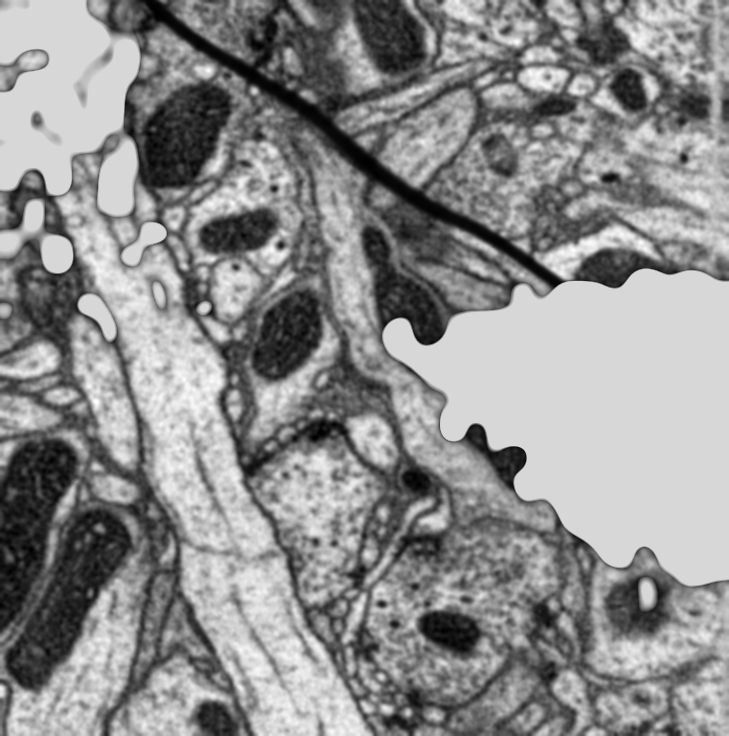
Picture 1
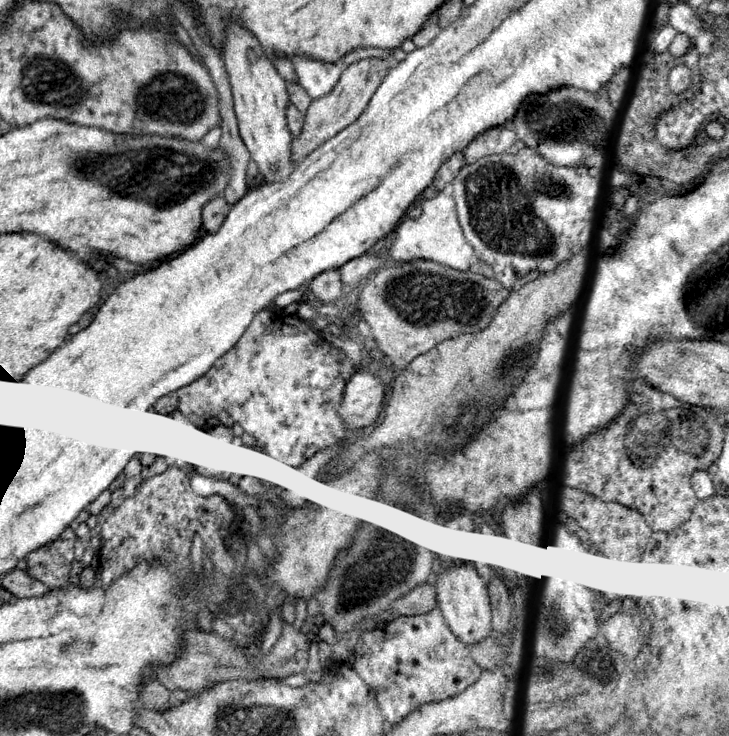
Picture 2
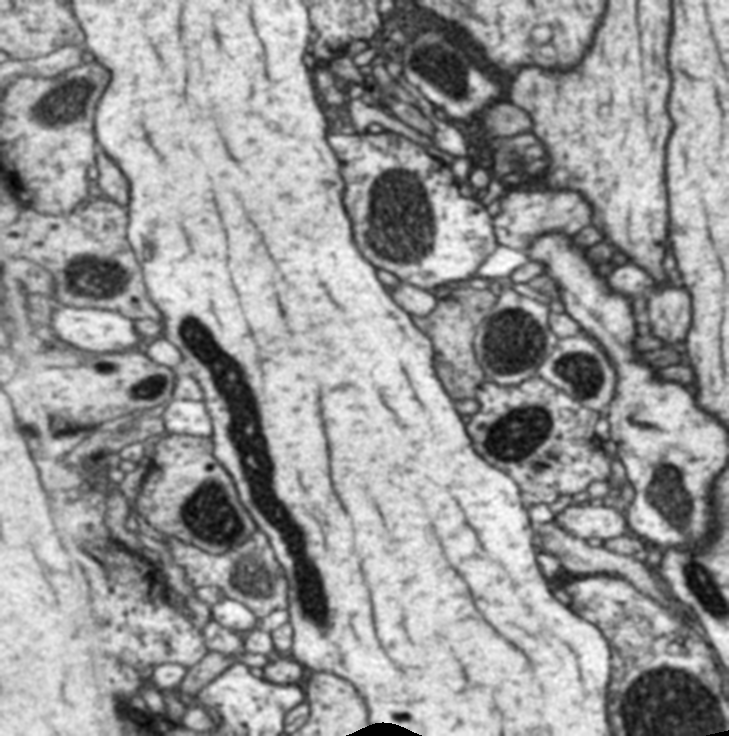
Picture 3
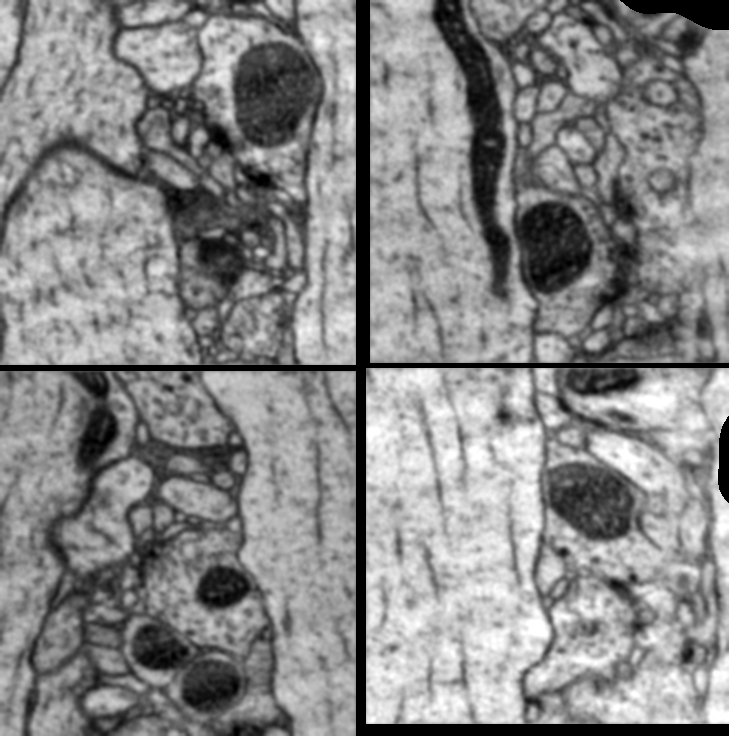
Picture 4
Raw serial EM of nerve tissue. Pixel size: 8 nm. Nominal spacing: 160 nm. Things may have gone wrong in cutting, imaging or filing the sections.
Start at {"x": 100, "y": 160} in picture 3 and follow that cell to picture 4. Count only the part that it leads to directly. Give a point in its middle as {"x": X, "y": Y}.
{"x": 550, "y": 567}

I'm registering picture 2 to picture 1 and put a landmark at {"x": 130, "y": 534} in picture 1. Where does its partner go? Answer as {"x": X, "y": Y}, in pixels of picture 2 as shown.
{"x": 173, "y": 212}

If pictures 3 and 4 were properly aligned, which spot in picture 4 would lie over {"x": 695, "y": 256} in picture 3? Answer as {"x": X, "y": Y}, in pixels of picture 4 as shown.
{"x": 1, "y": 714}

